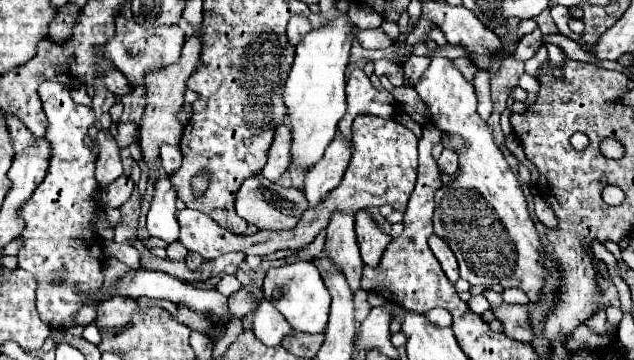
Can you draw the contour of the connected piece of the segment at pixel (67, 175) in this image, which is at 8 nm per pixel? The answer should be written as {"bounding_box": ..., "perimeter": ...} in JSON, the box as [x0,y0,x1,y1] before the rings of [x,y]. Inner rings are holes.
{"bounding_box":[19,81,103,329],"perimeter":[[[43,81],[39,85],[39,97],[47,115],[45,139],[51,145],[51,161],[43,183],[25,205],[25,211],[21,211],[27,225],[21,233],[25,245],[19,251],[19,265],[39,280],[36,307],[40,318],[49,327],[61,329],[73,325],[73,315],[83,305],[79,293],[93,291],[103,285],[103,239],[91,233],[91,219],[99,209],[95,153],[83,145],[87,129],[95,123],[95,113],[91,107],[73,103],[69,89],[57,81]],[[58,271],[67,277],[61,284],[51,282],[53,274]]]}

